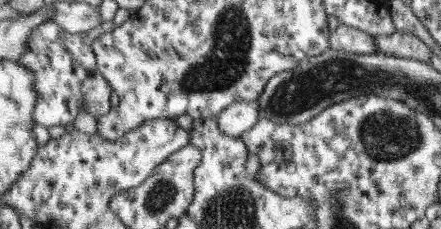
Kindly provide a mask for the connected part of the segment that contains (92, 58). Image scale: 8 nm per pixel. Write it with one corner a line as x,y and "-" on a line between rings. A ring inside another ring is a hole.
51,19
38,24
32,30
26,51
19,61
24,68
32,70
36,77
38,101
33,114
34,123
47,129
54,126
65,127
77,120
79,111
88,111
96,119
111,111
112,89
100,73
96,55
93,53
94,41
110,29
112,25
104,22
104,25
100,23
91,30
72,34

